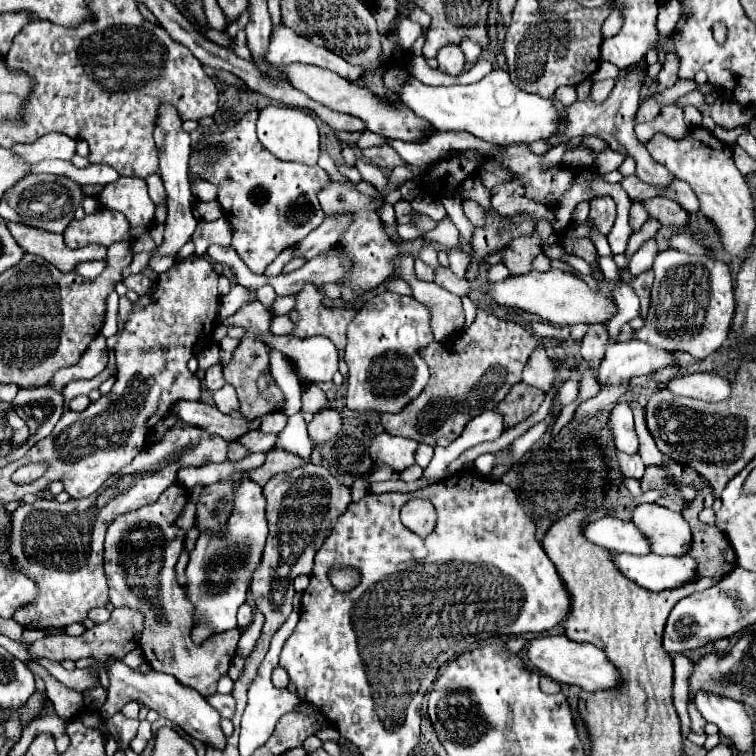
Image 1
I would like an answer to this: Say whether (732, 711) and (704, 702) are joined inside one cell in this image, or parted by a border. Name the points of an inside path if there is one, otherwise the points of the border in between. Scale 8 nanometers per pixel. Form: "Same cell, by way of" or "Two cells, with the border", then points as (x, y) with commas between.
Same cell, by way of (721, 715)

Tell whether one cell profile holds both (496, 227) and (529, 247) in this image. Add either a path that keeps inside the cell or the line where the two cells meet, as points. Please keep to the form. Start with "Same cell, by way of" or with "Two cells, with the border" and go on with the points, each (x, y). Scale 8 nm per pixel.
Two cells, with the border (499, 253), (500, 249), (503, 249), (511, 240), (533, 235), (538, 225)

